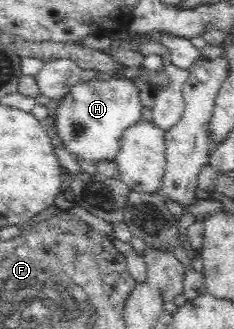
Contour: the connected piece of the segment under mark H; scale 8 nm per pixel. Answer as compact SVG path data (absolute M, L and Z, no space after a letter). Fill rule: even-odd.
M92 78L83 87L76 85L70 93L66 94L57 105L53 126L55 127L57 136L63 143L64 149L70 152L70 155L76 161L88 161L95 163L96 161L114 161L120 149L120 139L124 135L124 131L132 125L136 125L142 119L142 109L144 106L140 101L140 91L134 82L130 82L128 78L109 78L108 81L97 81Z

